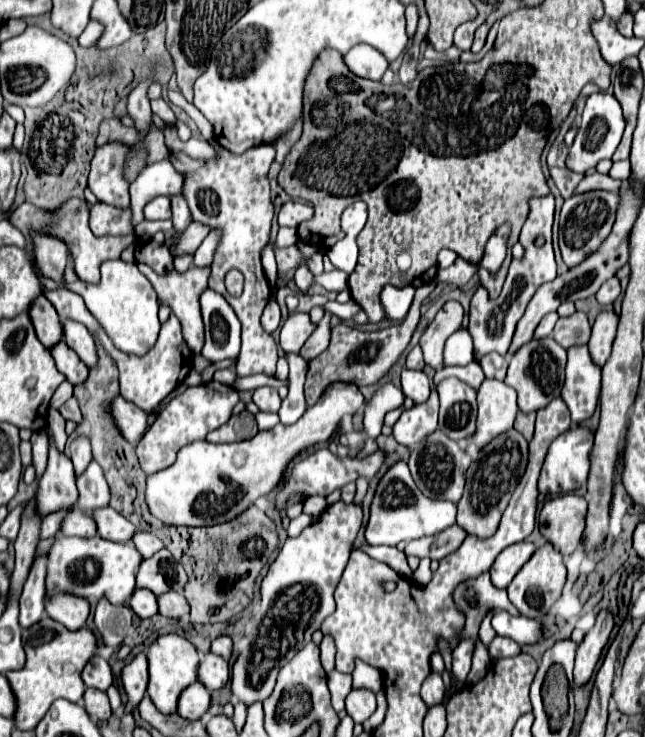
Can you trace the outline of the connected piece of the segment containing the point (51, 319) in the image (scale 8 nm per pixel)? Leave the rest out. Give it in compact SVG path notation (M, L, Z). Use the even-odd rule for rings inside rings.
M40 295L32 301L28 315L30 315L30 321L36 329L36 337L40 339L40 343L44 347L50 349L62 339L62 327L60 327L58 313L44 295Z

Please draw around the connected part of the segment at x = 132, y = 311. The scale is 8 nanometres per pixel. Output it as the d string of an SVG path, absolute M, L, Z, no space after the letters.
M122 259L102 263L102 279L96 285L76 281L70 289L82 295L86 307L102 325L106 335L112 339L114 347L128 355L146 355L158 339L160 321L158 321L158 297L148 279L138 271L136 263L124 263Z

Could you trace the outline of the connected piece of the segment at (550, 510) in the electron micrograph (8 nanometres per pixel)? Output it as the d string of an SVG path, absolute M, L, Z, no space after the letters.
M574 493L546 501L538 517L540 533L562 555L570 555L582 539L582 531L586 525L586 509L586 499Z

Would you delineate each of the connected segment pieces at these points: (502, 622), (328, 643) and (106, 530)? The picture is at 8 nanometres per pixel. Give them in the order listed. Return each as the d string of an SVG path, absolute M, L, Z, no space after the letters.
M496 609L492 615L492 629L502 635L502 637L510 637L520 645L526 643L536 643L542 637L542 627L528 617L512 617L510 613Z
M324 637L320 643L320 661L326 673L330 673L334 669L334 655L336 655L336 647L332 647L332 639Z
M100 507L100 509L94 509L92 511L92 517L96 521L96 527L98 527L98 535L102 539L108 539L108 541L128 541L132 539L136 527L124 519L118 511L114 511L112 507Z

